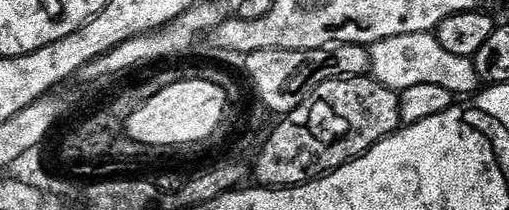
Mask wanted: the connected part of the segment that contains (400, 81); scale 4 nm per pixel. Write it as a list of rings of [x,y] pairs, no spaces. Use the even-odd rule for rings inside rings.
[[[407,33],[403,37],[387,37],[372,44],[369,47],[369,70],[377,82],[398,93],[411,89],[411,85],[443,85],[443,89],[447,89],[455,97],[469,97],[482,86],[473,60],[449,53],[433,33]]]

